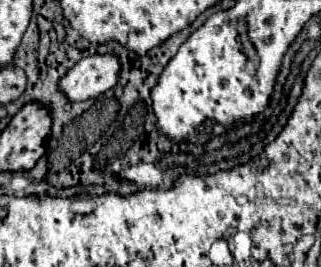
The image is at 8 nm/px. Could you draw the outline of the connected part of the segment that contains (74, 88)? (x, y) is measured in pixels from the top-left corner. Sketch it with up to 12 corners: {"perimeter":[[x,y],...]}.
{"perimeter":[[115,55],[77,61],[57,83],[77,103],[119,79]]}

